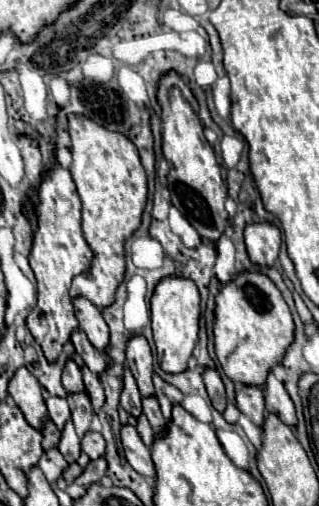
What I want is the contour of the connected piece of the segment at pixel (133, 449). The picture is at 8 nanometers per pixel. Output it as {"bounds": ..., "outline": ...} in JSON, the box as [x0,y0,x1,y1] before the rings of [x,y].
{"bounds":[121,424,157,480],"outline":[[[131,424],[121,428],[121,444],[125,450],[127,462],[145,478],[155,480],[157,472],[155,472],[155,464],[151,460],[151,450],[141,442],[141,436],[137,434],[137,430]]]}

